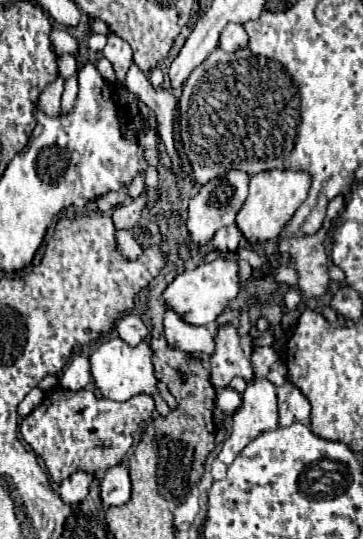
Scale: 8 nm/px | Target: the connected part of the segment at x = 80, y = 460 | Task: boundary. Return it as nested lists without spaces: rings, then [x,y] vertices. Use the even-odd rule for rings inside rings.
[[[55,389],[21,421],[19,429],[31,449],[45,461],[53,483],[61,483],[77,471],[97,473],[119,465],[133,443],[139,423],[151,415],[153,399],[149,395],[135,395],[129,401],[117,403],[87,389]]]

